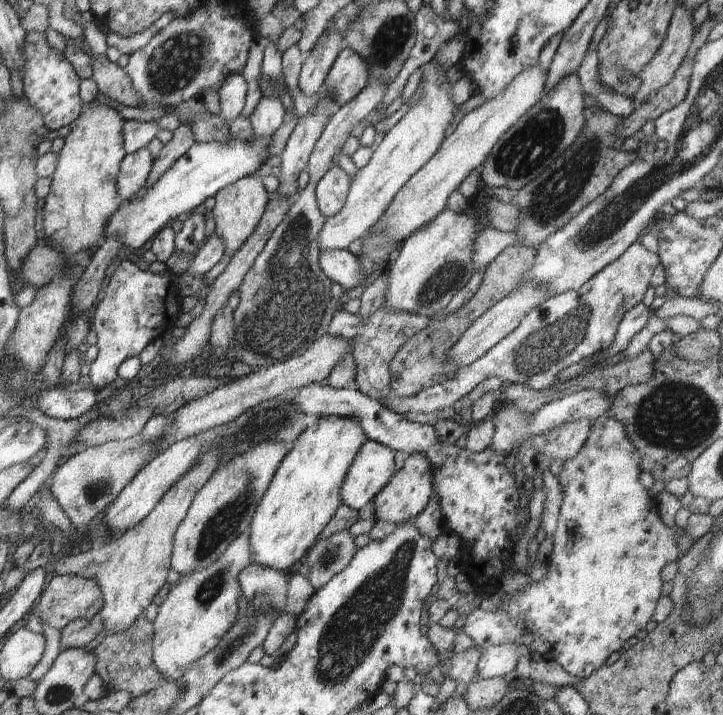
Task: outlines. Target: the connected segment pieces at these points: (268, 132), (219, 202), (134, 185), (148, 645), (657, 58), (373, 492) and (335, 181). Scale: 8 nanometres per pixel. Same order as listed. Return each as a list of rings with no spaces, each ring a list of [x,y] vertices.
[[[264,94],[249,116],[254,135],[272,136],[284,122],[285,110],[286,106],[276,95]]]
[[[251,175],[221,188],[216,193],[216,203],[212,209],[216,225],[215,234],[218,238],[222,238],[224,246],[226,246],[226,255],[232,256],[244,244],[244,240],[254,232],[264,214],[268,200],[269,193],[264,188],[261,178]]]
[[[142,148],[127,154],[121,162],[120,172],[117,176],[118,194],[123,203],[136,196],[136,192],[146,184],[153,159],[148,148]]]
[[[142,612],[126,632],[110,633],[92,650],[93,656],[96,656],[95,672],[100,675],[110,692],[126,690],[133,697],[144,696],[167,682],[154,666],[152,648],[153,622],[150,622],[145,612]]]
[[[676,3],[668,32],[664,42],[652,57],[652,60],[640,72],[640,88],[632,96],[634,110],[640,108],[648,98],[662,90],[668,84],[686,56],[694,38],[693,12],[682,8],[684,4]]]
[[[370,439],[362,444],[340,490],[344,505],[358,511],[380,494],[395,475],[394,452],[392,448]]]
[[[339,166],[330,167],[320,178],[314,190],[318,210],[326,218],[336,216],[344,208],[350,184],[350,176]]]

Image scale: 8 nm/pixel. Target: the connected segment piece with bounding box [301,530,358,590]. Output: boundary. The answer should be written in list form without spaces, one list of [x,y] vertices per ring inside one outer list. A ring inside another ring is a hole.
[[[342,530],[328,539],[317,540],[301,561],[309,569],[307,577],[313,588],[322,588],[336,574],[340,574],[352,562],[357,550],[350,530]]]

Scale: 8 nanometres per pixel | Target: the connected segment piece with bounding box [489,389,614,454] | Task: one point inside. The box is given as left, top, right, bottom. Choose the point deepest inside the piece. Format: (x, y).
(512, 426)

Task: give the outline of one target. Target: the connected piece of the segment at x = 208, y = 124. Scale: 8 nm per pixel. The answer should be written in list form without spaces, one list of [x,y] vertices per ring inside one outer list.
[[[196,96],[189,101],[180,102],[173,106],[161,106],[168,112],[177,115],[180,124],[186,124],[195,142],[228,142],[232,133],[225,119],[221,115],[208,112],[202,97]]]

